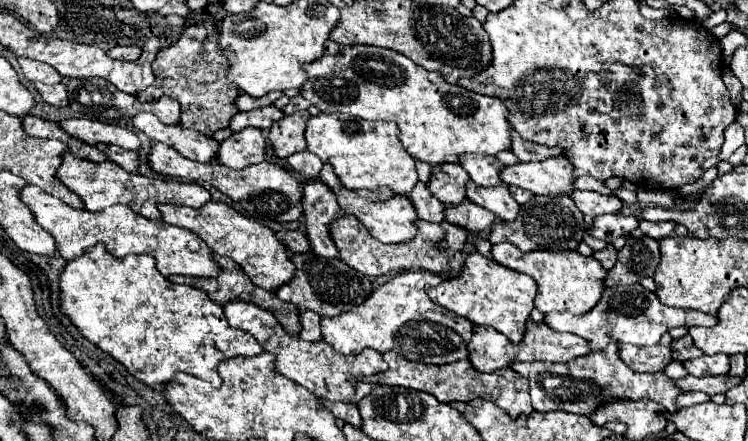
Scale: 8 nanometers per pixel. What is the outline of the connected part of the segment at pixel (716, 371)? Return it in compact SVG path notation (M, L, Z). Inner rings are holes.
M703 355L699 359L691 359L685 363L687 371L695 377L705 375L727 375L729 373L729 355Z

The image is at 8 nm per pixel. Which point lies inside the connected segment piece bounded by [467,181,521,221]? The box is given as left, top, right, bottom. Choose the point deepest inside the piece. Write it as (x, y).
(497, 200)

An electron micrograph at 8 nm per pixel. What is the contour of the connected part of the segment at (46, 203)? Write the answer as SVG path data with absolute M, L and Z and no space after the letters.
M27 185L21 191L21 199L29 205L31 213L35 215L35 221L45 229L51 231L51 235L57 241L57 249L63 259L71 261L79 257L87 247L95 243L103 243L107 251L115 257L125 257L125 255L151 255L157 259L157 269L165 275L193 275L193 277L215 277L219 275L219 263L213 259L215 253L199 239L193 231L175 227L163 221L153 221L147 217L141 217L139 213L131 211L127 205L113 205L107 207L105 211L91 213L91 211L77 211L63 203L61 199L55 199L53 195L47 195L41 187Z

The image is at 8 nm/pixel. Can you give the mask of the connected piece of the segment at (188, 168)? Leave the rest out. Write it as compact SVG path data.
M155 143L151 153L149 153L149 165L153 167L155 173L159 175L167 175L167 177L177 177L177 179L189 179L199 163L185 159L183 155L179 155L179 151L175 151L169 145L163 143Z

